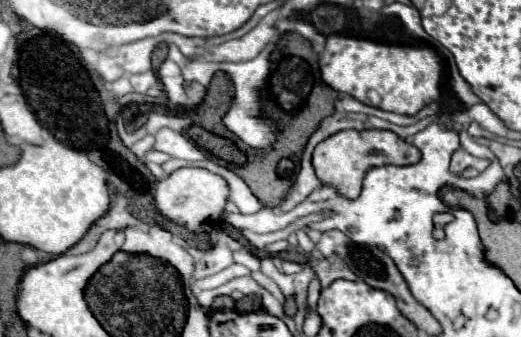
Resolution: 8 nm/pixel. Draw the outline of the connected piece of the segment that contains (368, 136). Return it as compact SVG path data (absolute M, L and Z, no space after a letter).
M355 129L342 130L322 143L316 145L316 151L312 155L312 165L316 171L316 177L324 185L336 187L344 197L356 199L362 189L364 173L370 167L378 165L414 165L420 161L420 151L400 139L396 133L388 130L368 129L358 131Z

